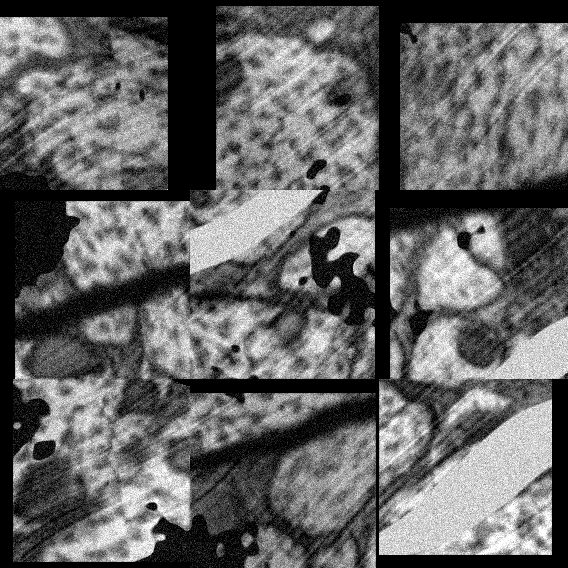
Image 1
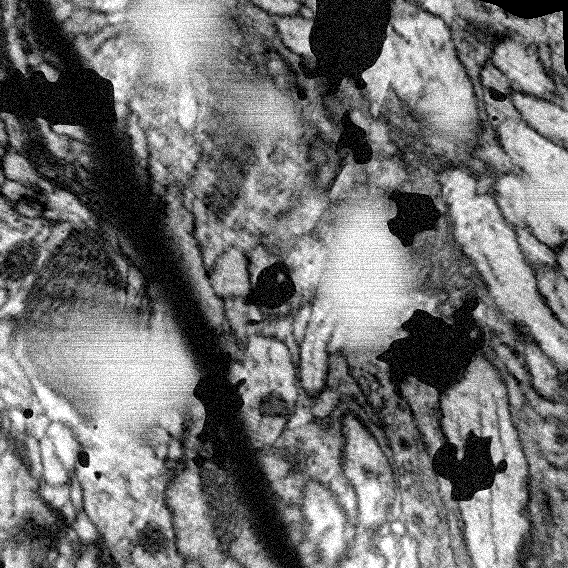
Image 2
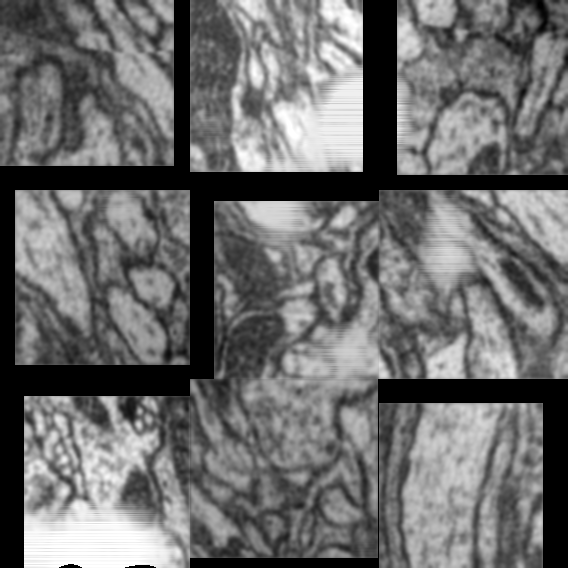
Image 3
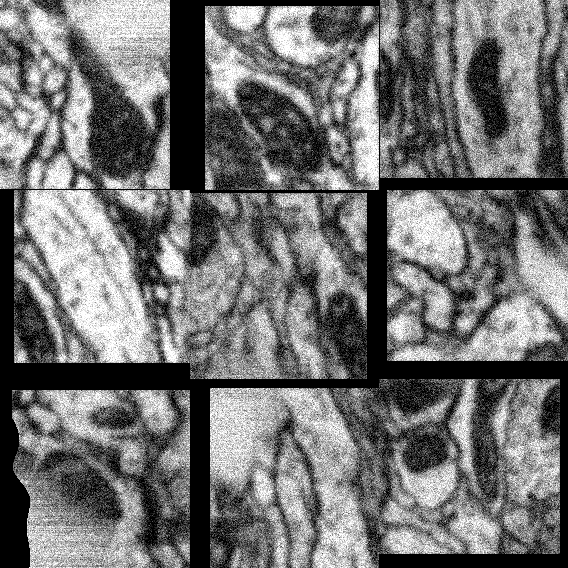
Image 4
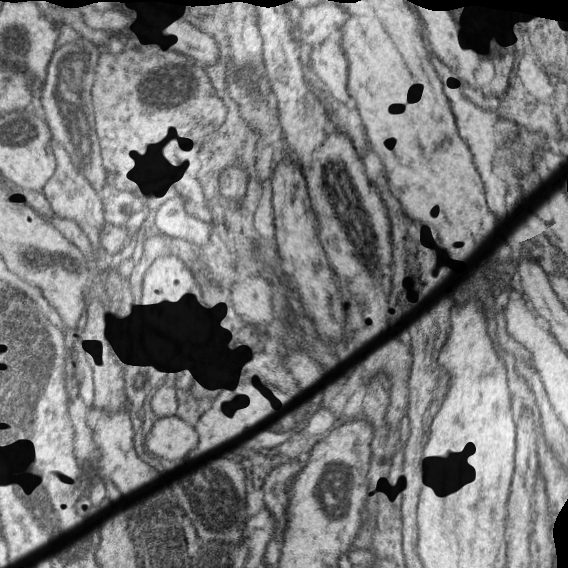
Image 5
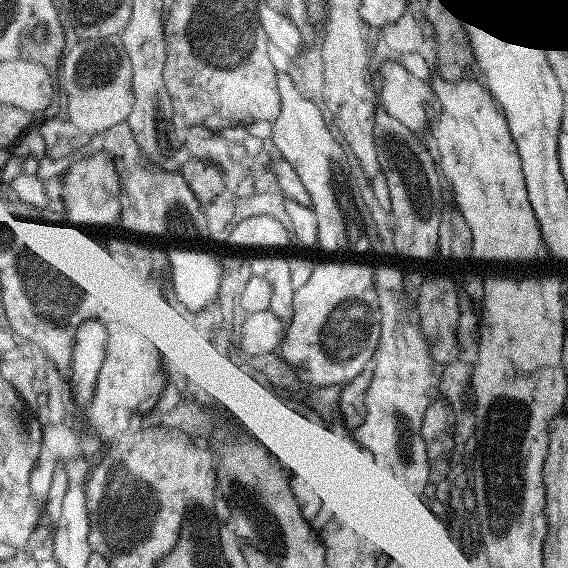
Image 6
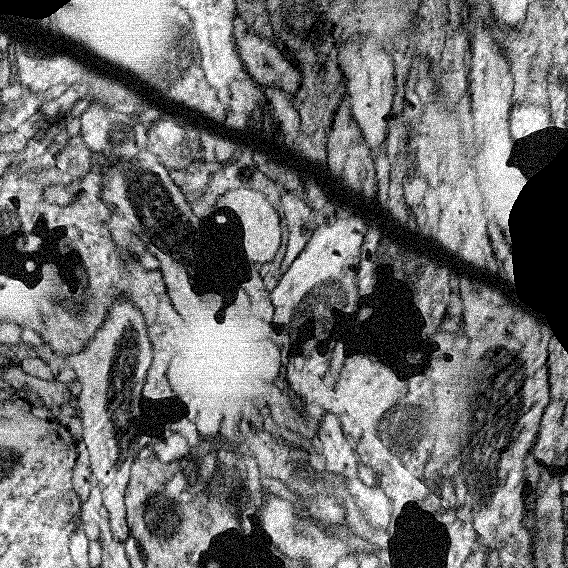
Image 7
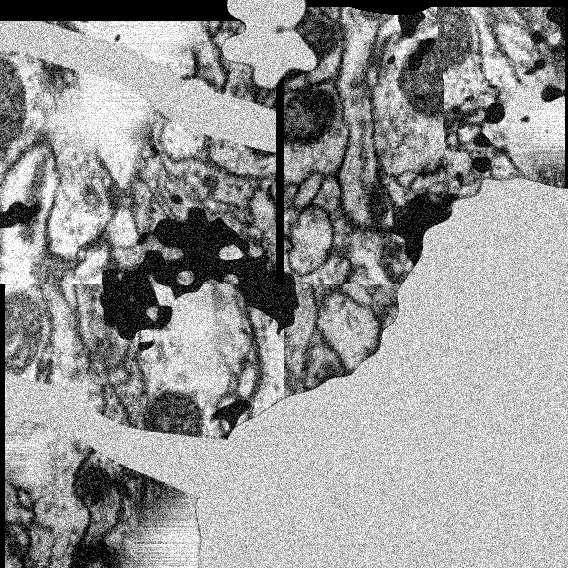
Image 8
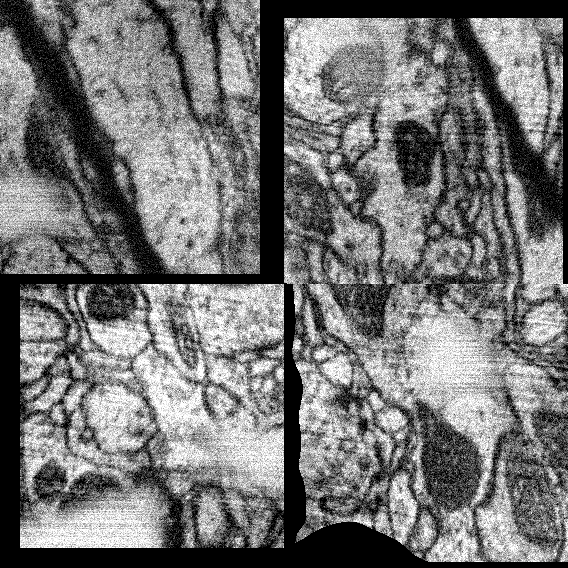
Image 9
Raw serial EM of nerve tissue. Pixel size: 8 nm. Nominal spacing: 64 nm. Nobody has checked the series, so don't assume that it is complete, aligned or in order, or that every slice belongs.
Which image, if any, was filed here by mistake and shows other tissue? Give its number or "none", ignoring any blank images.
1

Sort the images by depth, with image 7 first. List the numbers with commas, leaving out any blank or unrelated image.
7, 8, 6, 9, 4, 5, 3, 2

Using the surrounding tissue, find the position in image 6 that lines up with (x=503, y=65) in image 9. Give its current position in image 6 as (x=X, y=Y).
(x=526, y=368)

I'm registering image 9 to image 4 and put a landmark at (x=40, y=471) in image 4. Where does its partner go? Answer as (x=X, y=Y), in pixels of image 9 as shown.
(x=69, y=495)

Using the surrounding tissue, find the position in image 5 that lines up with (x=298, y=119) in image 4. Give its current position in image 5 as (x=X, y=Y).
(x=227, y=488)

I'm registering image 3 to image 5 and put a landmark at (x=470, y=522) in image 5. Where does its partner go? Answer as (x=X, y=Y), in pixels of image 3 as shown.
(x=447, y=483)

